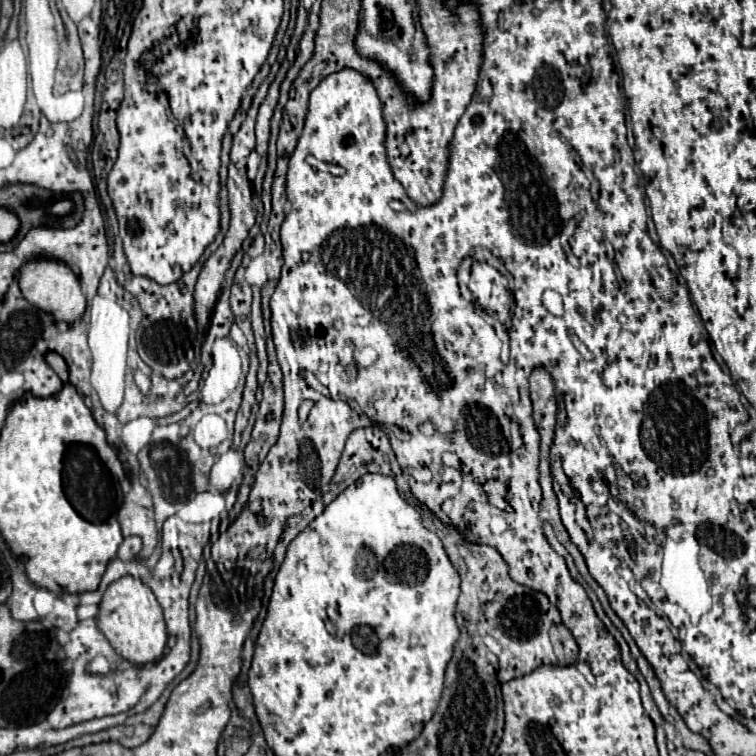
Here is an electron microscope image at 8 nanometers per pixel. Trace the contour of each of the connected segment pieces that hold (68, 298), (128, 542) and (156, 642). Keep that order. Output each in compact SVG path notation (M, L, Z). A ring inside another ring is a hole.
M36 258L36 260L28 260L22 268L20 268L20 276L18 276L18 284L22 290L22 296L36 308L50 312L54 316L54 320L62 320L62 322L72 322L78 316L84 314L86 308L86 298L80 290L80 282L76 278L76 274L58 260L46 260L46 258Z
M126 536L124 542L120 544L116 556L118 556L120 560L134 560L134 558L138 558L140 548L142 548L142 540L140 540L138 536Z
M120 578L118 582L112 582L100 602L100 610L96 614L98 630L106 636L110 646L116 650L118 656L130 660L132 664L146 664L154 662L164 654L168 632L162 616L162 608L156 602L156 596L152 590L142 584L138 578Z

